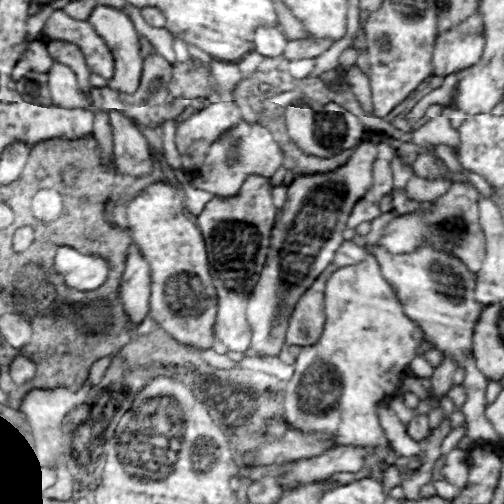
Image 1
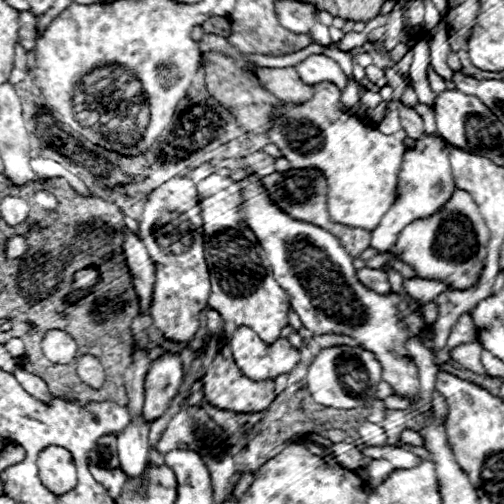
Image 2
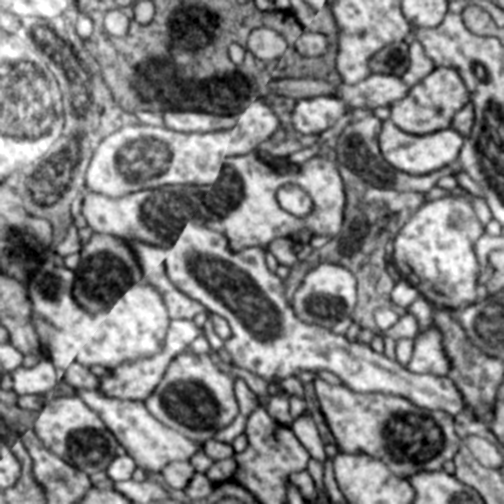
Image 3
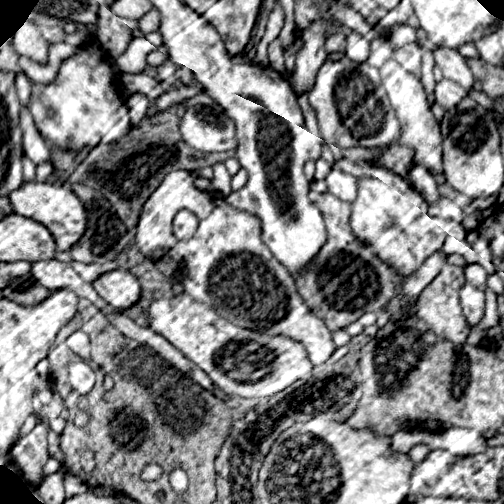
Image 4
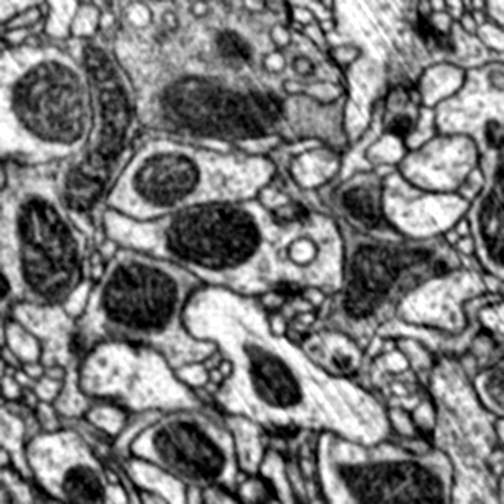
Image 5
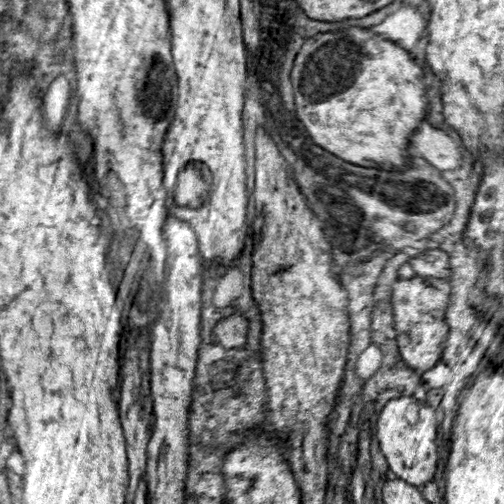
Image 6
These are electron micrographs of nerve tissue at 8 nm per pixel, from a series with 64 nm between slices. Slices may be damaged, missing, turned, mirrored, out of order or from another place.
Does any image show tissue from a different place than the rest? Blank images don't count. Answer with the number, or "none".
6

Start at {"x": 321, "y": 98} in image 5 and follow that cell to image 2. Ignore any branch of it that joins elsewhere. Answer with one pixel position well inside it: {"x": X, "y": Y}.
{"x": 91, "y": 372}

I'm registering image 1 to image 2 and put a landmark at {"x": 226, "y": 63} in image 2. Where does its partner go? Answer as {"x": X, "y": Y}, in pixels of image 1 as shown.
{"x": 259, "y": 459}

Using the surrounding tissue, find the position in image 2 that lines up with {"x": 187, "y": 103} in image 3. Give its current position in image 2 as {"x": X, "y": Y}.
{"x": 123, "y": 266}

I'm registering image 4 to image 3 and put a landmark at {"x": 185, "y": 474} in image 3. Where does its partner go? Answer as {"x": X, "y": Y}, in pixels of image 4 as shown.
{"x": 400, "y": 47}

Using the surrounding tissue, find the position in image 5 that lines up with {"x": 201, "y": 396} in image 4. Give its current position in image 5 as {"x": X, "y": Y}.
{"x": 186, "y": 123}

